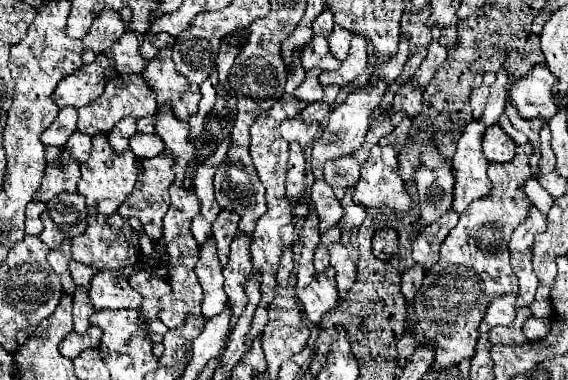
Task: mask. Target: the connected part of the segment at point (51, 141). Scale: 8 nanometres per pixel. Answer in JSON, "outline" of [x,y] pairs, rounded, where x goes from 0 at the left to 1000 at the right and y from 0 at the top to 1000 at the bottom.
{"outline":[[[111,284],[100,316],[72,353],[79,384],[114,384],[121,358],[136,342],[136,284]]]}

